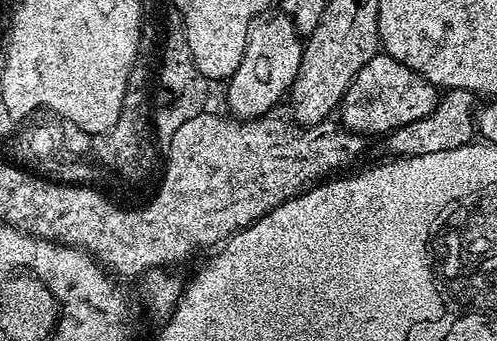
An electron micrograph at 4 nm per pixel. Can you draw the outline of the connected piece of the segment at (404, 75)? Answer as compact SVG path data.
M380 54L369 58L369 62L365 62L357 70L339 103L337 120L350 132L366 134L368 137L375 136L378 132L386 134L417 118L425 118L425 114L429 114L437 106L440 95L440 89L424 76L397 62L397 58Z

